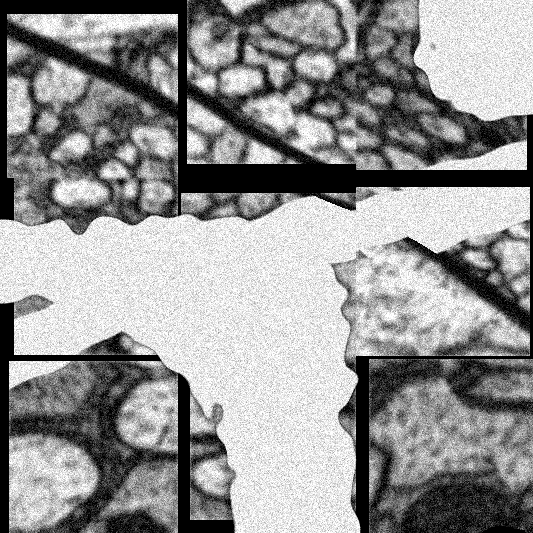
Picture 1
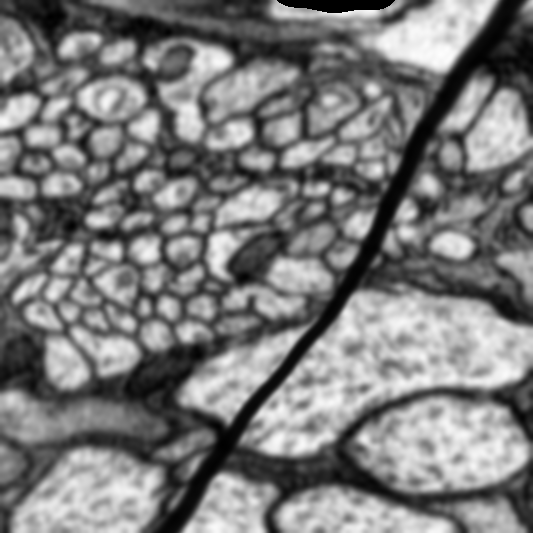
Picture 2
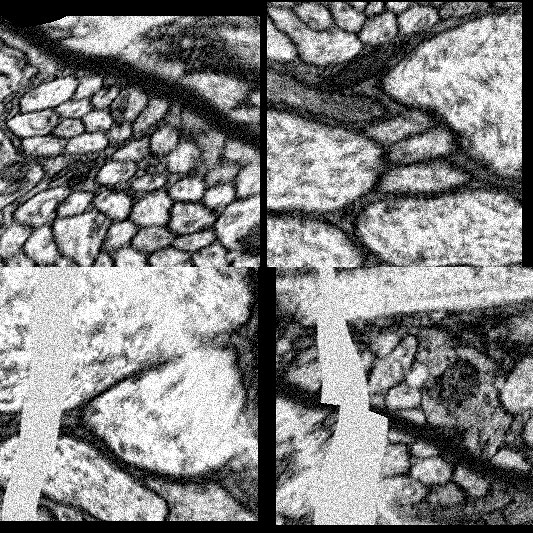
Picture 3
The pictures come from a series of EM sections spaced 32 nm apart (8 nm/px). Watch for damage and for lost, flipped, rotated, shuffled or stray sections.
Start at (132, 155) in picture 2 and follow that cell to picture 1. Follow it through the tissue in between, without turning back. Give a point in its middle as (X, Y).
(388, 70)

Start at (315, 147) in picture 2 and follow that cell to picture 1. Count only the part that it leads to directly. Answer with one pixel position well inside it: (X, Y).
(235, 81)

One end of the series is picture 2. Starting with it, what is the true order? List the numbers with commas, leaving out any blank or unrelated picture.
2, 3, 1

